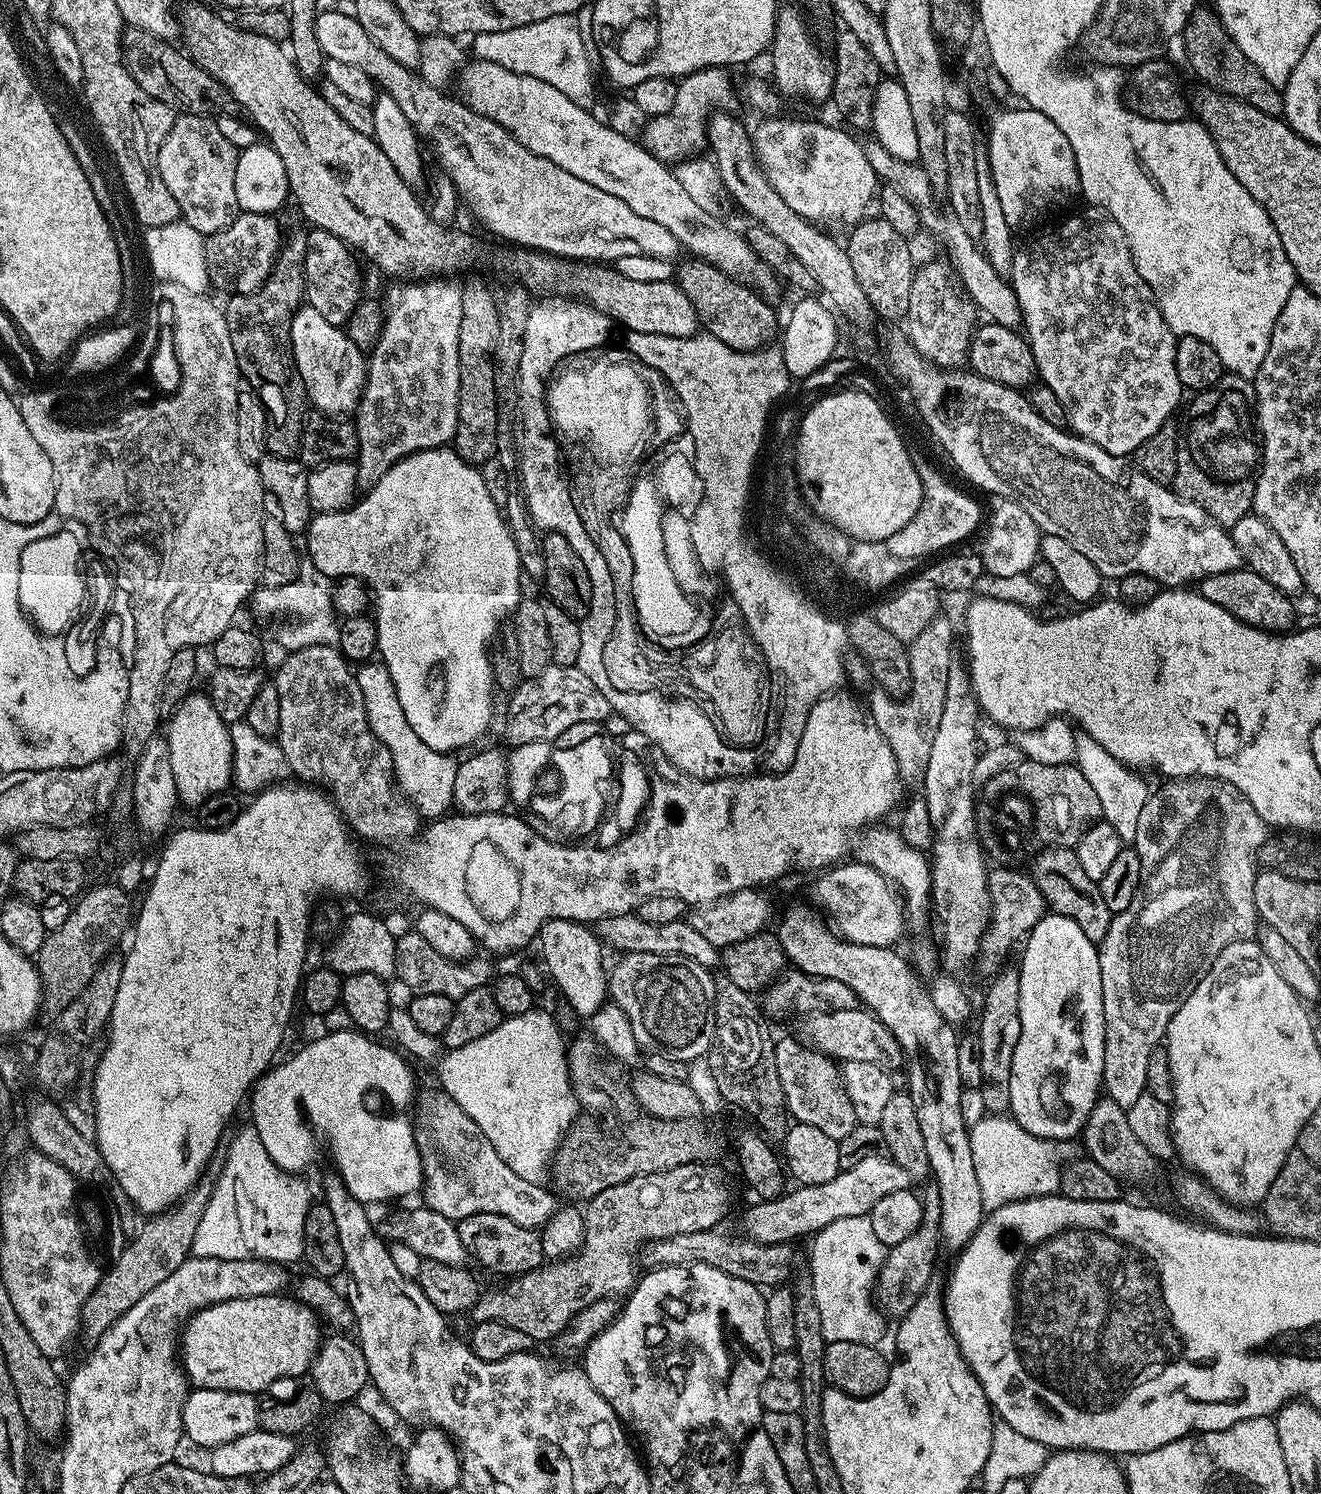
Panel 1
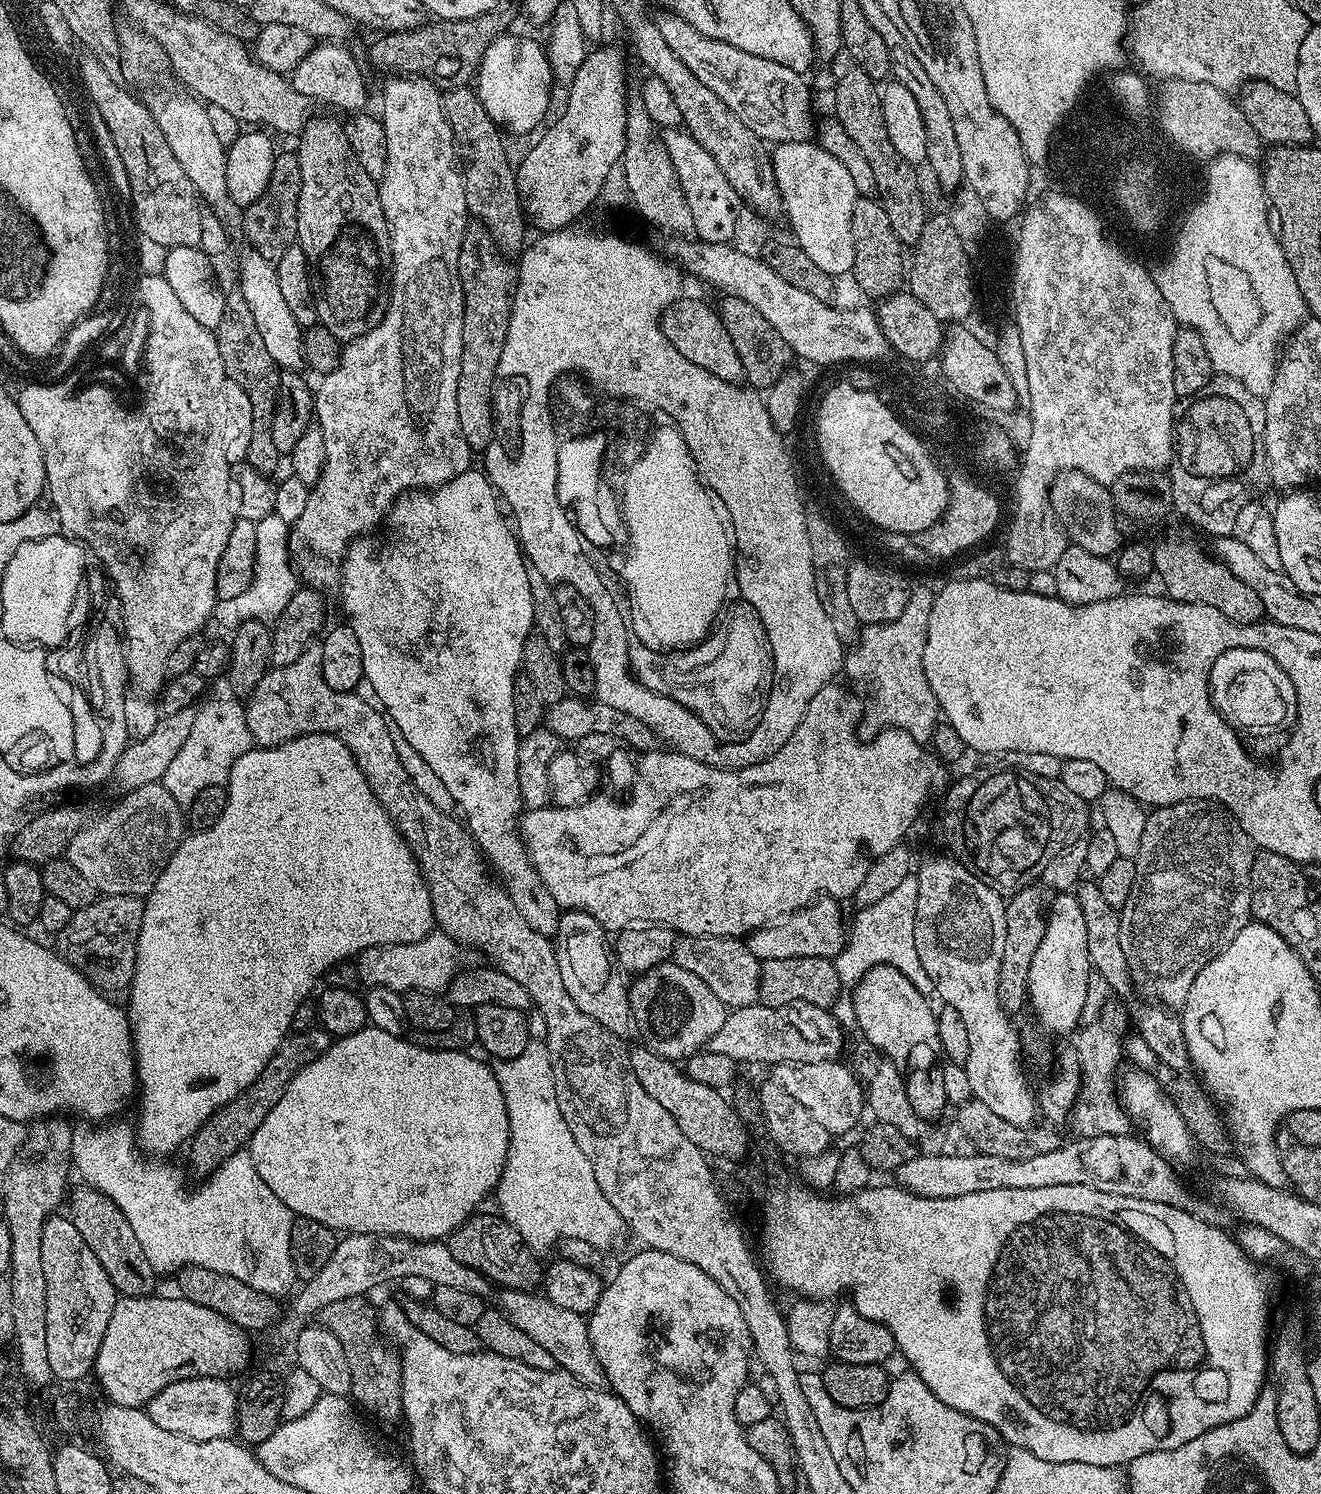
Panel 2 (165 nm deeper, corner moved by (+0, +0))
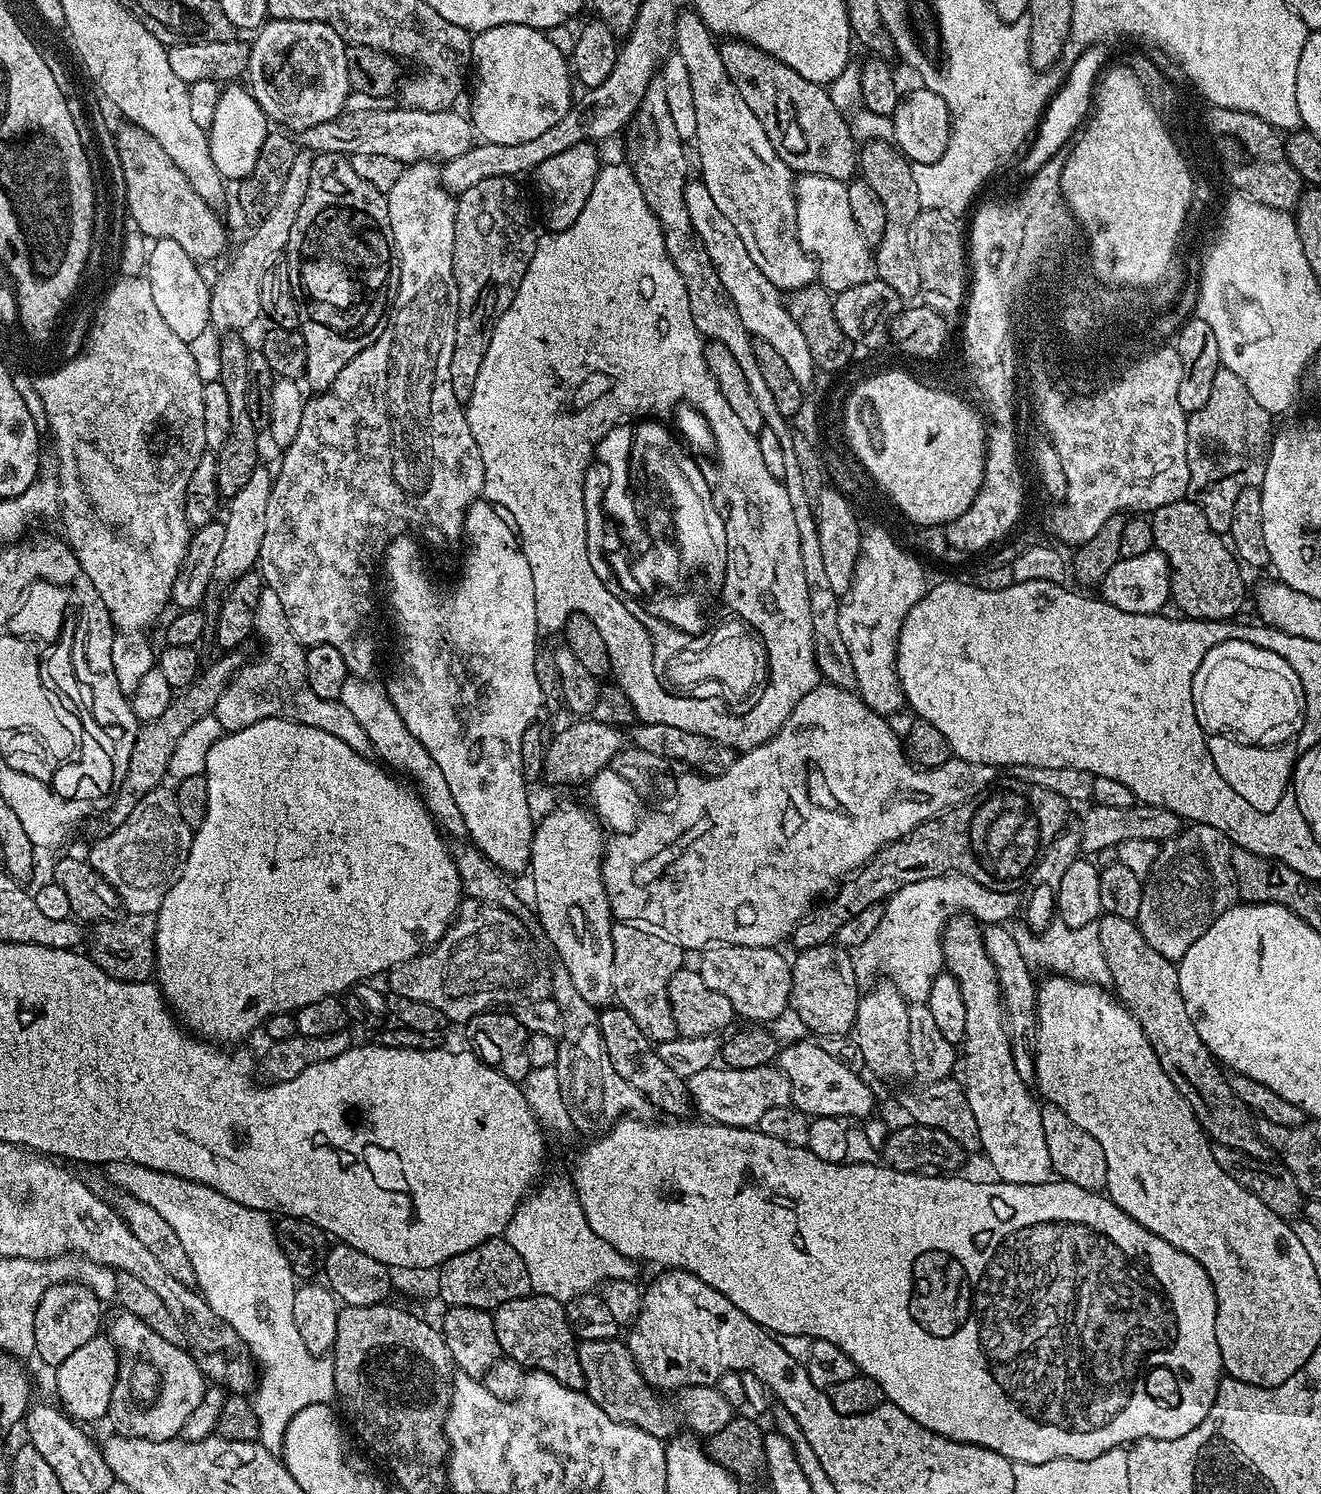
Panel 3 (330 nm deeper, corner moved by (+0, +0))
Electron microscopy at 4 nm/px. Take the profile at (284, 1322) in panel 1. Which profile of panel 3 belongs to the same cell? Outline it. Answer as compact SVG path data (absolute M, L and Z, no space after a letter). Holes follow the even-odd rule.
M97 1334L86 1346L81 1346L66 1358L66 1362L55 1365L56 1396L59 1407L77 1422L84 1420L103 1421L108 1414L110 1394L116 1381L116 1347L107 1335Z

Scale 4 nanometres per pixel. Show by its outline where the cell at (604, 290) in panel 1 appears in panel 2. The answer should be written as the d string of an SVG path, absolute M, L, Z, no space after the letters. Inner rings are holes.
M675 300L670 307L660 314L662 334L694 366L702 366L702 370L710 370L716 378L722 378L728 384L739 385L744 380L742 358L738 358L738 350L734 350L734 342L730 342L730 334L726 334L726 326L722 326L722 318L715 307L712 308L704 300Z

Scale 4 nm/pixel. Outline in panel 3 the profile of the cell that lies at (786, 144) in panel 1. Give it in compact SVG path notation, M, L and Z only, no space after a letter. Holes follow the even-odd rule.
M808 173L797 175L794 183L798 238L819 268L819 283L837 294L869 279L874 268L874 252L869 241L862 238L854 214L850 214L848 184Z

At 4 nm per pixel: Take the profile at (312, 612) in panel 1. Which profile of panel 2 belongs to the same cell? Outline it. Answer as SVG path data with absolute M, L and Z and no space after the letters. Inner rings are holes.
M295 474L276 487L276 509L277 511L267 515L256 523L257 545L255 547L255 569L252 571L252 581L248 588L238 594L235 598L219 599L213 612L215 624L228 628L230 632L240 628L242 622L258 620L264 623L274 622L285 608L288 599L286 584L295 582L294 568L290 555L291 519L282 514L283 510L295 511L297 506L303 504L310 491L306 485Z

